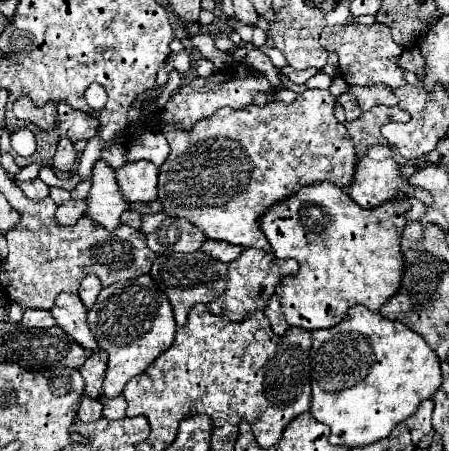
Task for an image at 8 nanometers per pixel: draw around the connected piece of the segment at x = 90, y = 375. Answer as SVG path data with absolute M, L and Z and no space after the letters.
M96 351L92 357L86 359L86 363L80 367L80 373L86 381L86 393L92 399L104 401L102 395L102 379L106 375L106 351Z

